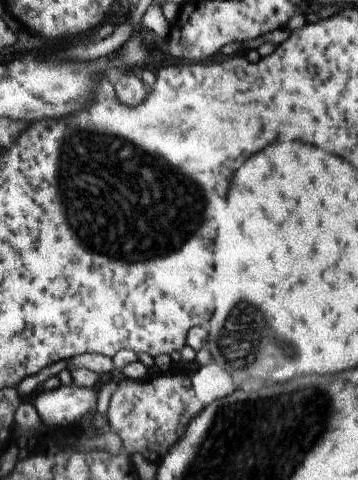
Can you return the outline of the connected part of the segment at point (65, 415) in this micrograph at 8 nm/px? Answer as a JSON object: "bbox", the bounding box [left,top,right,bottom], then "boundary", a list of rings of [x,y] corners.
{"bbox":[33,384,97,428],"boundary":[[[61,384],[53,391],[40,391],[33,406],[40,420],[53,428],[80,422],[95,407],[96,401],[97,392],[93,388]]]}

